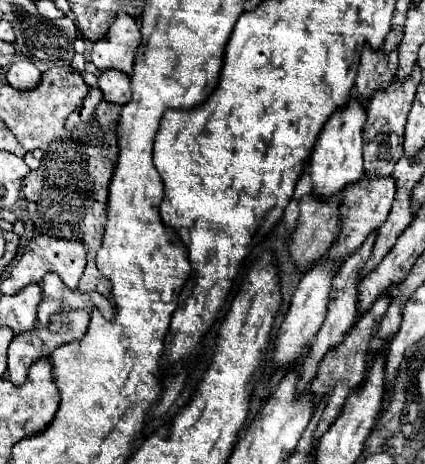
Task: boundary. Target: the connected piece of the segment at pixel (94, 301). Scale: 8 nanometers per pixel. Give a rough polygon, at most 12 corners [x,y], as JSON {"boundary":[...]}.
{"boundary":[[55,272],[43,278],[37,320],[63,310],[115,308],[101,292],[71,290]]}

